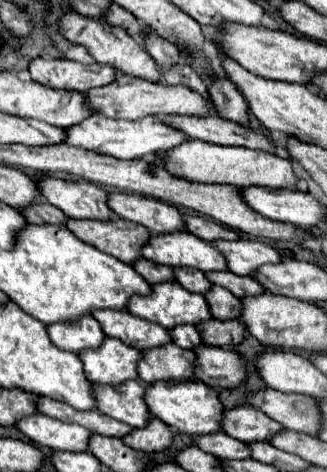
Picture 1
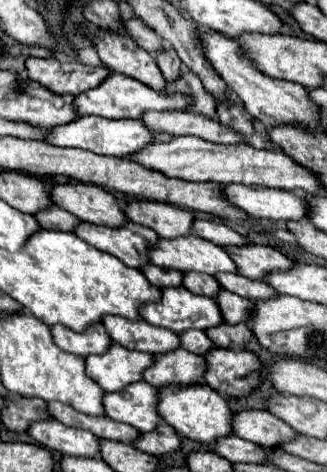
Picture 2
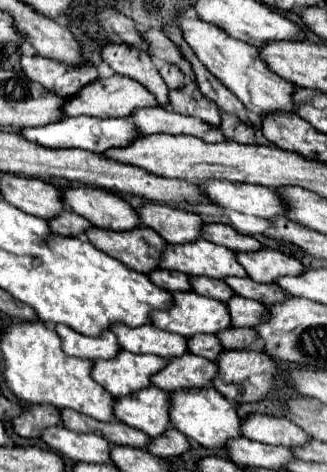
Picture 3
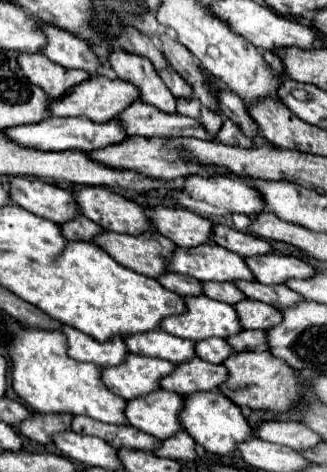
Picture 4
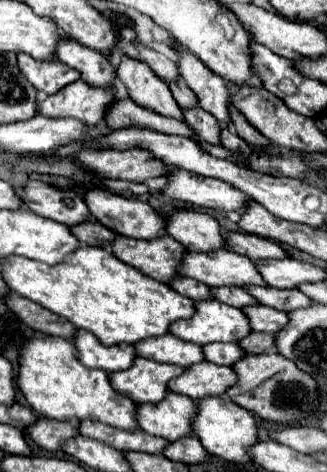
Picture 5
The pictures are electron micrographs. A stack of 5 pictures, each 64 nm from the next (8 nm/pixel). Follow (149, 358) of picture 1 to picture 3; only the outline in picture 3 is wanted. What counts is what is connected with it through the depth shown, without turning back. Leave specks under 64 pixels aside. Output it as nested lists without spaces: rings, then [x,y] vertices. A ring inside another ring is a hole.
[[[184,354],[182,358],[168,360],[168,366],[152,376],[152,384],[166,392],[204,388],[212,386],[216,372],[216,362],[208,362],[196,354]]]

